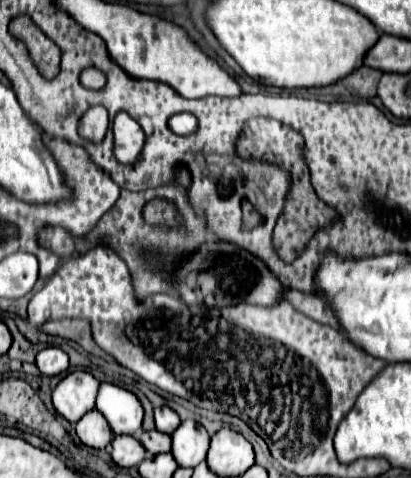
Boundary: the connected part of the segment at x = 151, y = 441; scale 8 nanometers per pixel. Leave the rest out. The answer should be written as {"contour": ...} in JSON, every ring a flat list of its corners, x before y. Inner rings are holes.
{"contour":[[149,430,139,436,139,442,149,454,161,454,161,452,171,452,171,436,159,432,159,430]]}

